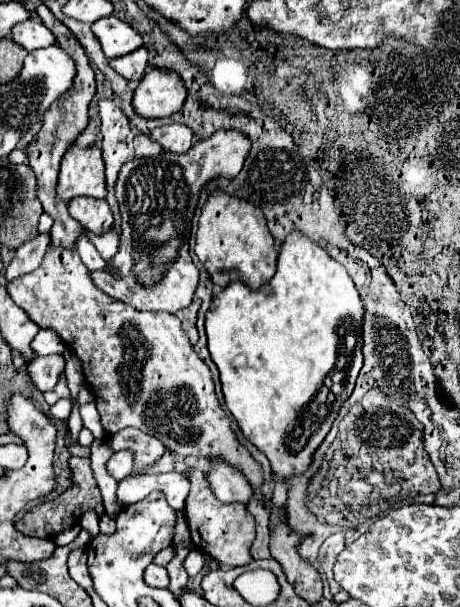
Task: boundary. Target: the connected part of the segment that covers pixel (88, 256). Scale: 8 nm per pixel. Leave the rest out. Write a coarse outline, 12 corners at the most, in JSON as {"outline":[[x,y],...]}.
{"outline":[[85,234],[77,242],[83,264],[91,272],[107,270],[115,278],[119,272],[101,258]]}

